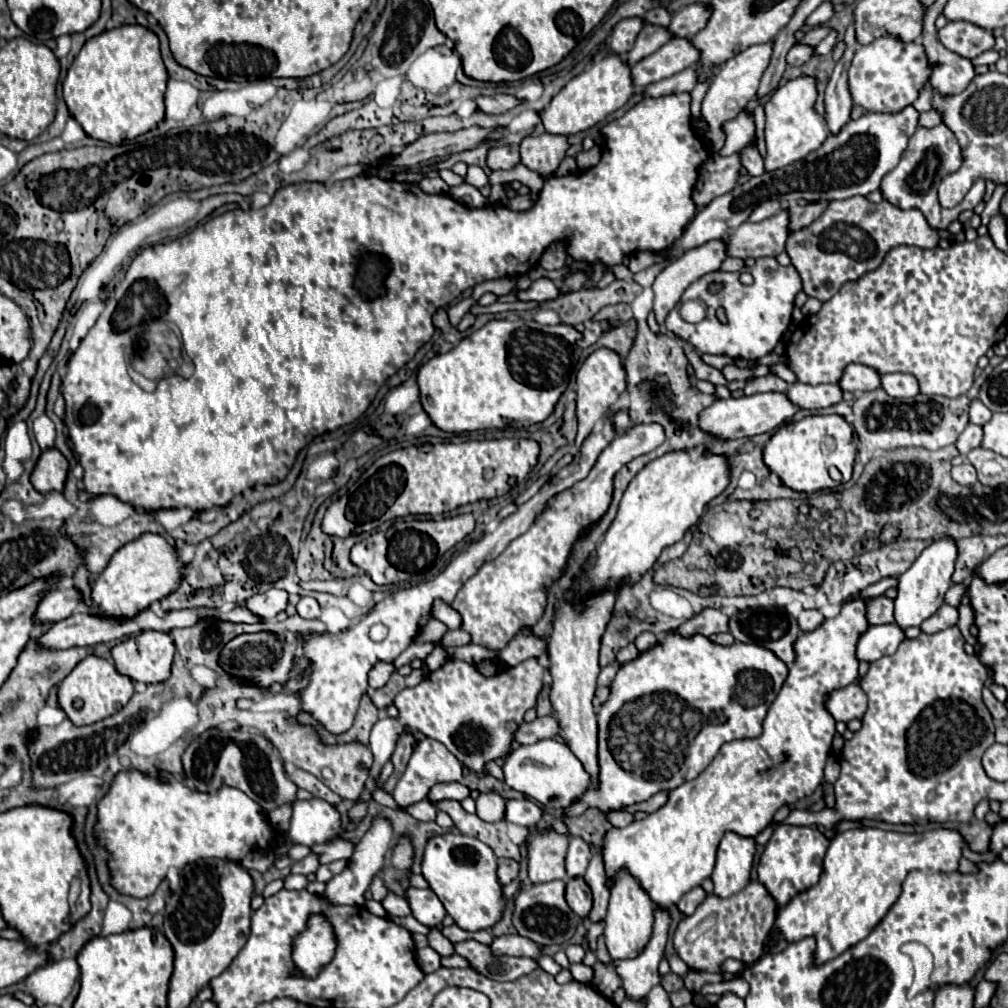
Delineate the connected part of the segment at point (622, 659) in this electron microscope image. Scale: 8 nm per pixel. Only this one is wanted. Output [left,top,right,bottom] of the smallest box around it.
[616,644,640,664]

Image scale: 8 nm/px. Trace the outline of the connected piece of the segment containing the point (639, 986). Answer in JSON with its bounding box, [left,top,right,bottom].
[614,908,670,998]

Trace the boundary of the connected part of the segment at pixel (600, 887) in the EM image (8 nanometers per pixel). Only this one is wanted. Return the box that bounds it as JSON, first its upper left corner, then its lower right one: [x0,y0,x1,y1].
[584,846,610,922]

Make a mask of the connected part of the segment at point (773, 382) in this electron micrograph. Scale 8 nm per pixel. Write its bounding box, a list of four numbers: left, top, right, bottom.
[744,376,782,394]

